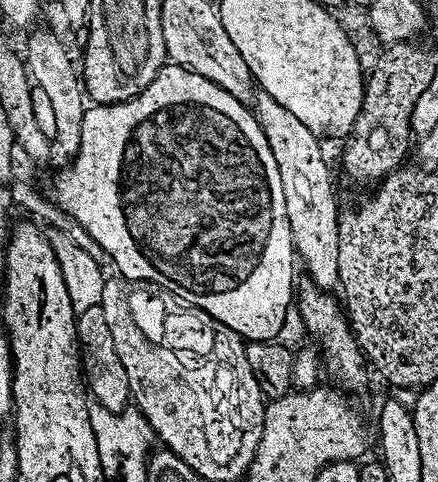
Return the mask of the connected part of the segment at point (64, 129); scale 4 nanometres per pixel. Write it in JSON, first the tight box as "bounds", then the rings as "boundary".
{"bounds":[25,28,87,159],"boundary":[[[32,28],[26,34],[28,37],[25,64],[30,80],[34,82],[38,89],[45,91],[45,95],[49,98],[55,112],[57,131],[53,138],[54,152],[71,159],[74,158],[81,147],[81,123],[87,114],[85,104],[83,105],[85,90],[80,74],[77,72],[76,62],[75,65],[71,62],[71,57],[67,54],[62,39],[57,34],[50,33],[47,29],[39,28]]]}

